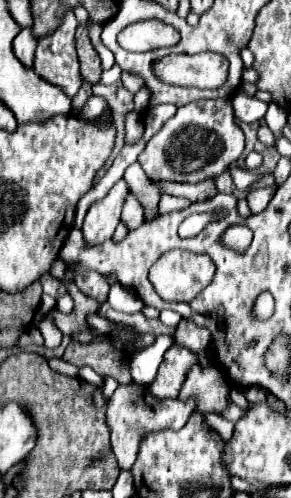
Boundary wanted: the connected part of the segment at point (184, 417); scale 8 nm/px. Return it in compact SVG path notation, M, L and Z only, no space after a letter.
M130 383L120 385L108 401L108 425L112 429L112 449L116 453L120 469L130 469L138 457L140 441L146 433L158 433L164 429L178 431L186 425L190 415L194 413L194 401L180 401L180 399L164 399L152 397L148 385Z

